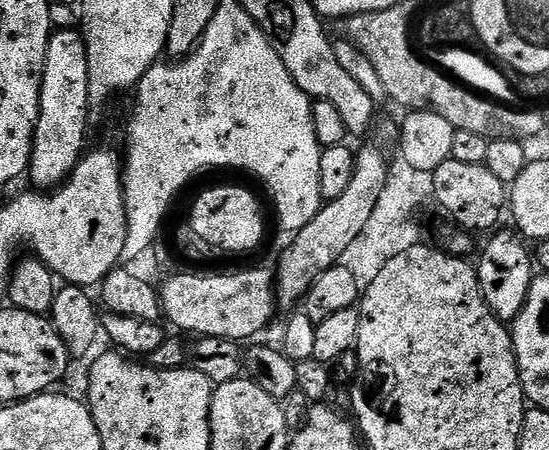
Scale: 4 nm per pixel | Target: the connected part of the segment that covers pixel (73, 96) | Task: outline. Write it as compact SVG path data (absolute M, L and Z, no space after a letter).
M65 28L54 31L49 38L47 58L43 70L43 82L39 94L39 122L35 126L33 149L29 159L28 179L33 179L32 187L37 190L56 190L65 183L73 167L86 151L85 132L89 127L89 71L87 70L87 46L80 31Z

